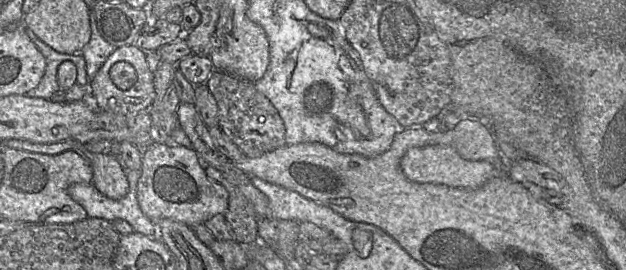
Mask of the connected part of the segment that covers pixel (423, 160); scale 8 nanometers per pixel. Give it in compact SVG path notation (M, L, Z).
M428 145L428 146L424 146L424 147L411 148L402 157L402 159L400 161L400 167L401 167L401 170L404 173L404 175L410 181L415 182L415 183L433 183L433 184L439 184L439 185L444 185L444 186L453 187L453 188L466 188L466 189L476 189L476 188L482 186L487 181L489 181L490 179L492 179L496 176L500 176L502 174L506 175L506 170L503 170L503 162L502 162L502 169L499 169L493 163L491 163L489 161L469 161L469 160L465 160L465 159L463 159L459 156L457 151L453 147L448 146L448 145Z

